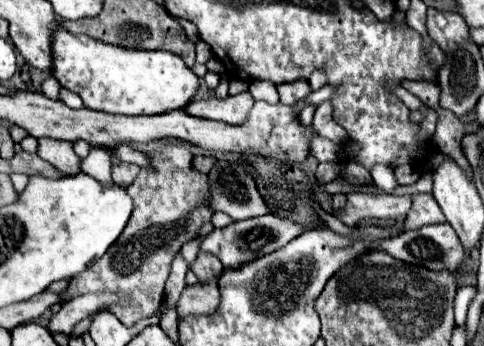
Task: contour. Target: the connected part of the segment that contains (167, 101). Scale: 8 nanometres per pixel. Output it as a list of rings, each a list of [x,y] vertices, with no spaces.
[[[60,22],[52,32],[52,58],[52,76],[60,86],[78,94],[86,108],[108,114],[156,115],[184,108],[198,88],[196,74],[172,52],[122,48],[86,34],[74,36]]]

